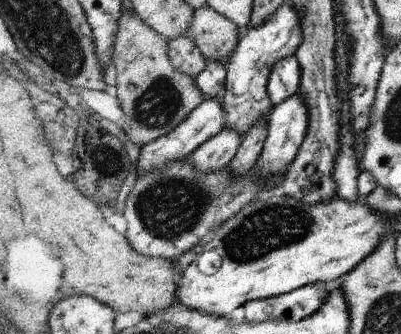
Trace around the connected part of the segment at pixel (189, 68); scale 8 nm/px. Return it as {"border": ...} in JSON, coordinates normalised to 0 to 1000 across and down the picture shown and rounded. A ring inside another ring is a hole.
{"border":[[[466,102],[449,105],[444,117],[426,123],[426,165],[444,213],[464,225],[491,231],[516,201],[516,180],[486,120],[474,117]]]}

